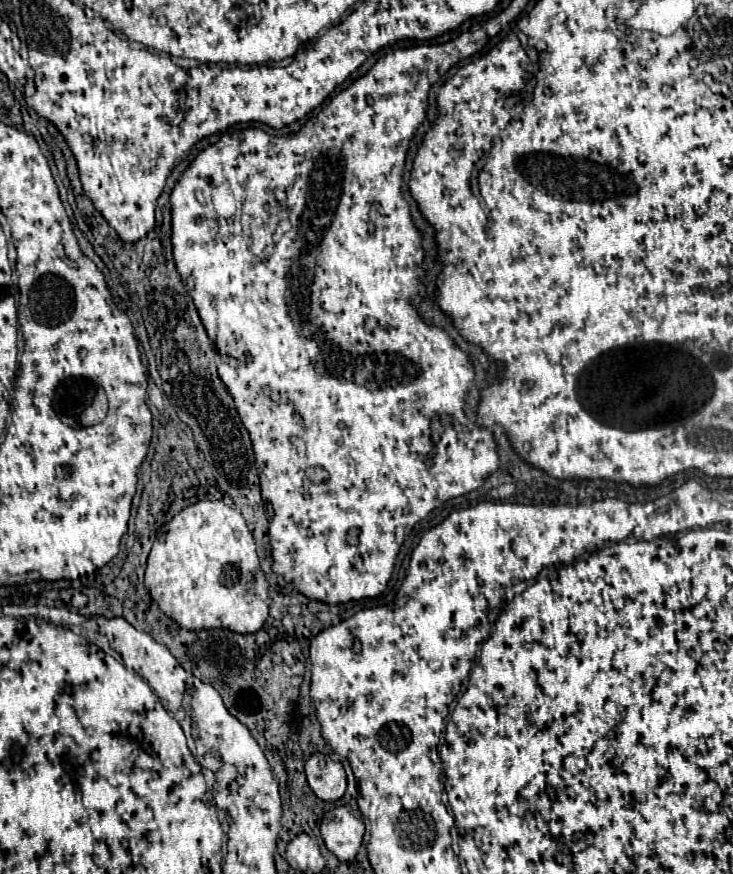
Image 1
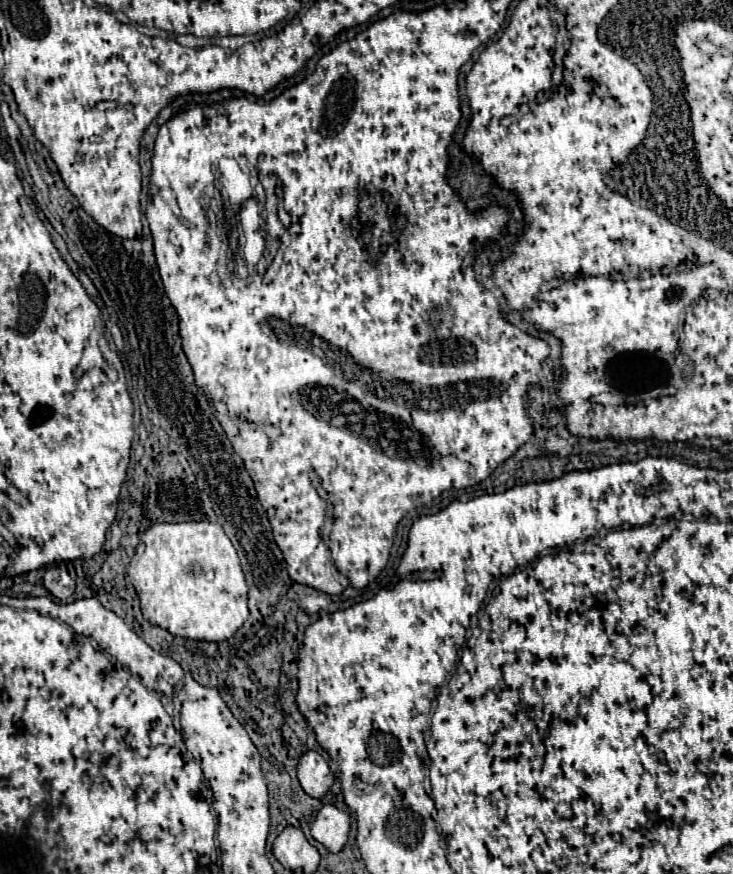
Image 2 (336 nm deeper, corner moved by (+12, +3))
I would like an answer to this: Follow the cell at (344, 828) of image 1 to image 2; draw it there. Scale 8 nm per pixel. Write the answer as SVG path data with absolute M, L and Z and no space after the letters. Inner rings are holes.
M324 805L312 825L312 837L332 853L338 853L344 847L348 841L348 831L350 815L336 809L334 805Z

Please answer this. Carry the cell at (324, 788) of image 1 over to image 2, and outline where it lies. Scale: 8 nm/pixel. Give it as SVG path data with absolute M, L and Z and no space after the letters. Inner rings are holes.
M308 751L300 757L298 763L298 779L302 789L310 797L322 797L334 783L334 773L330 765L316 751Z

